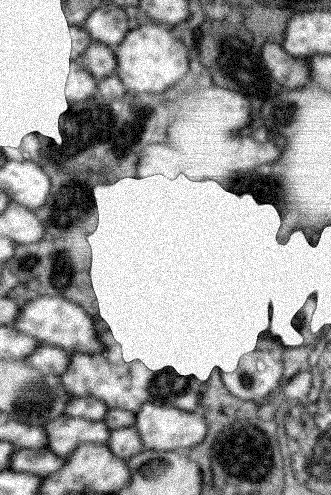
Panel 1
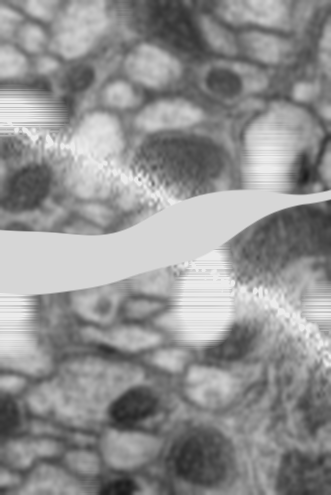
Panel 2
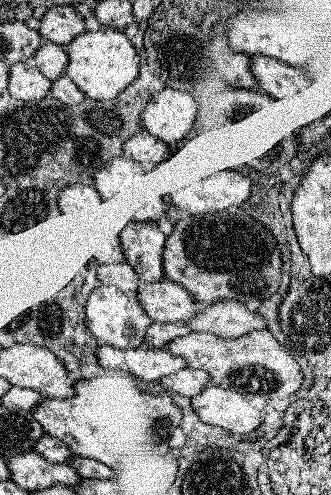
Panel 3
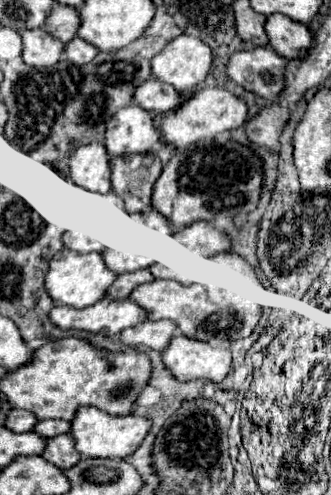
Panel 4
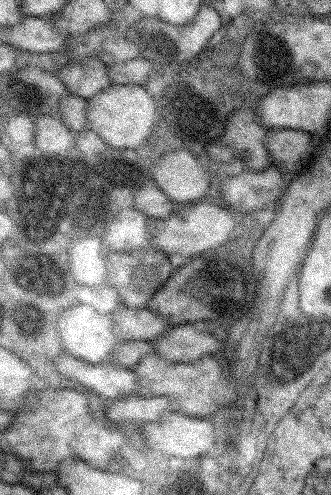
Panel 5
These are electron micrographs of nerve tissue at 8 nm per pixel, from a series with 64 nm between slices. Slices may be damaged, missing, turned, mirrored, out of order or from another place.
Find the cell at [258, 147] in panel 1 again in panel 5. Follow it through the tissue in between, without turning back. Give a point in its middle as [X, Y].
[195, 230]

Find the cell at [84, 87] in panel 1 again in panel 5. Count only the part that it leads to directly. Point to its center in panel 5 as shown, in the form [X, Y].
[51, 135]

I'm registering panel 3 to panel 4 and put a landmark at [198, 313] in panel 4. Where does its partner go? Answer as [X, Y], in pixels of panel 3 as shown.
[223, 366]

